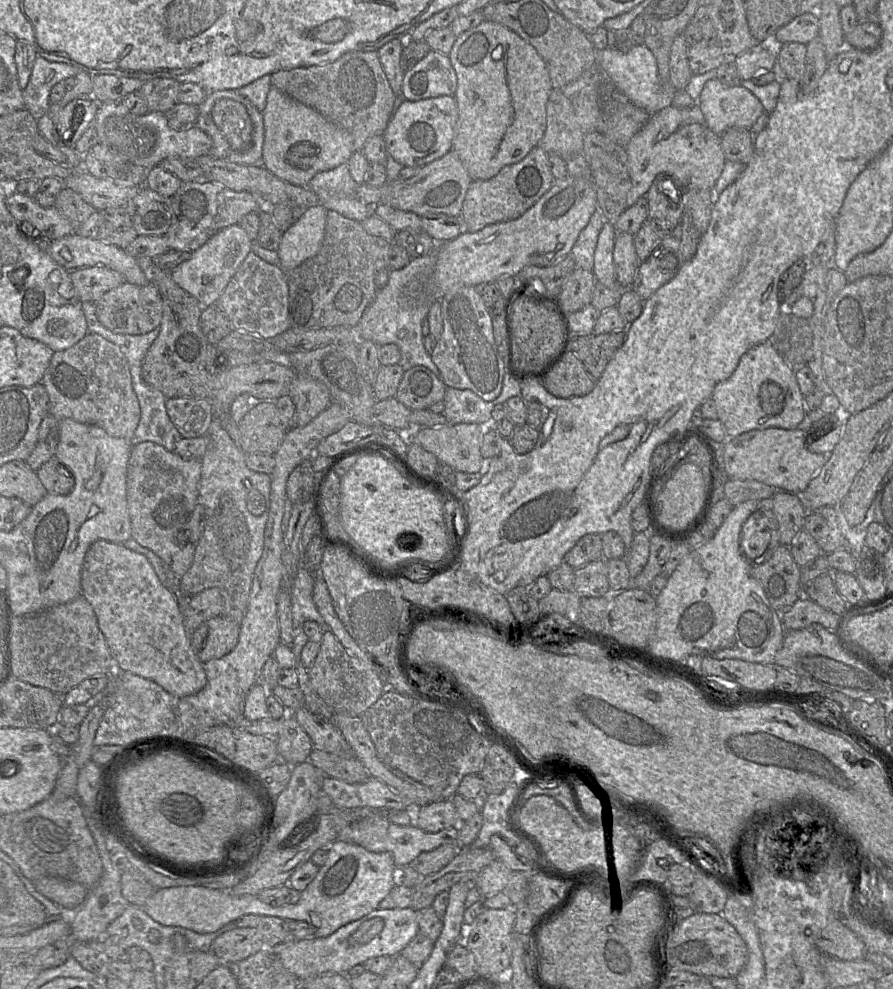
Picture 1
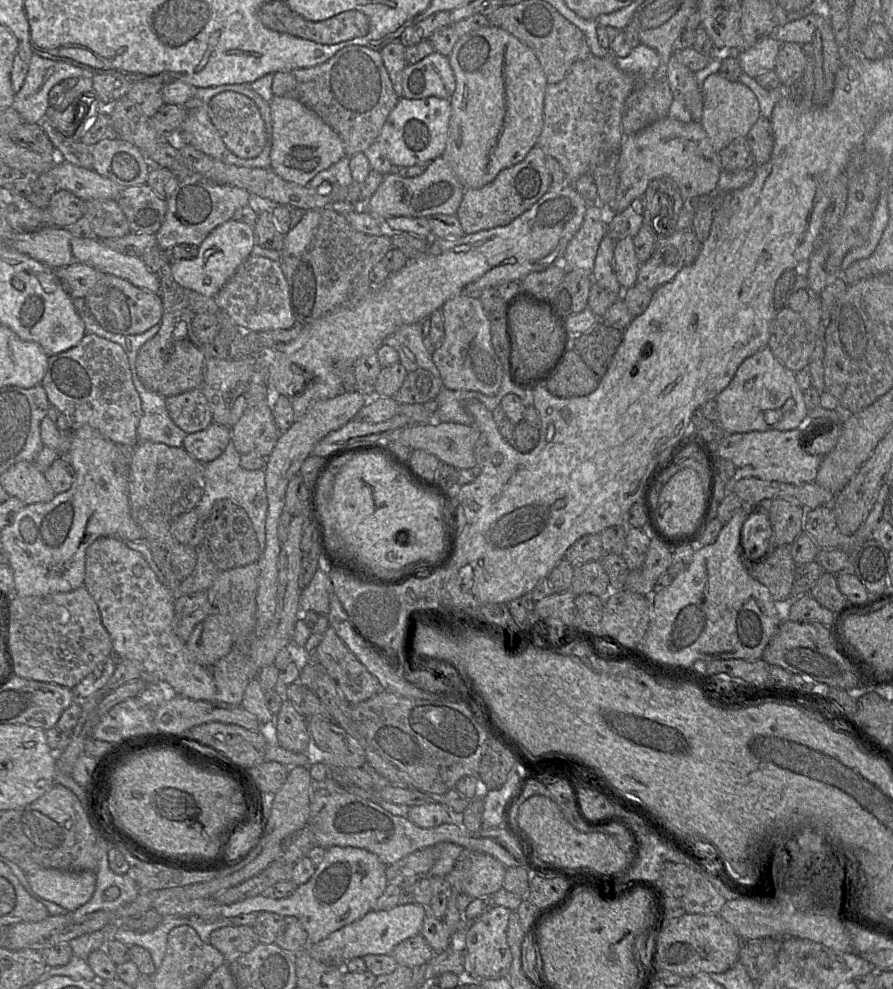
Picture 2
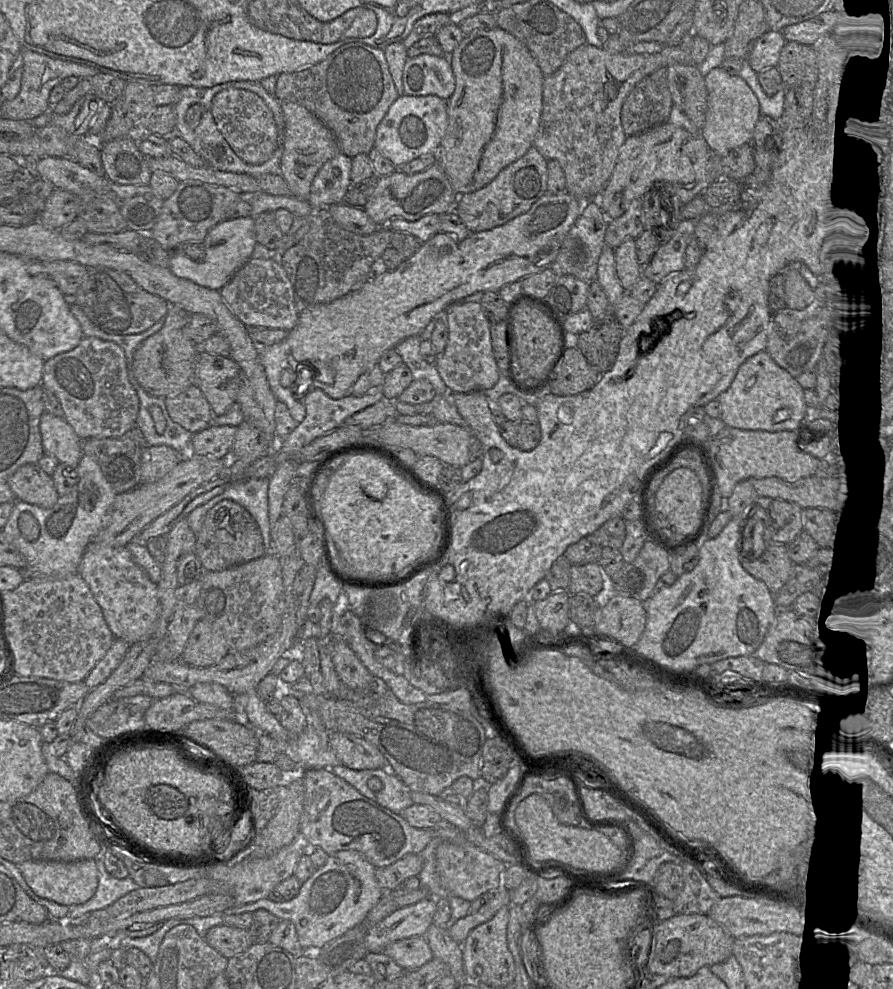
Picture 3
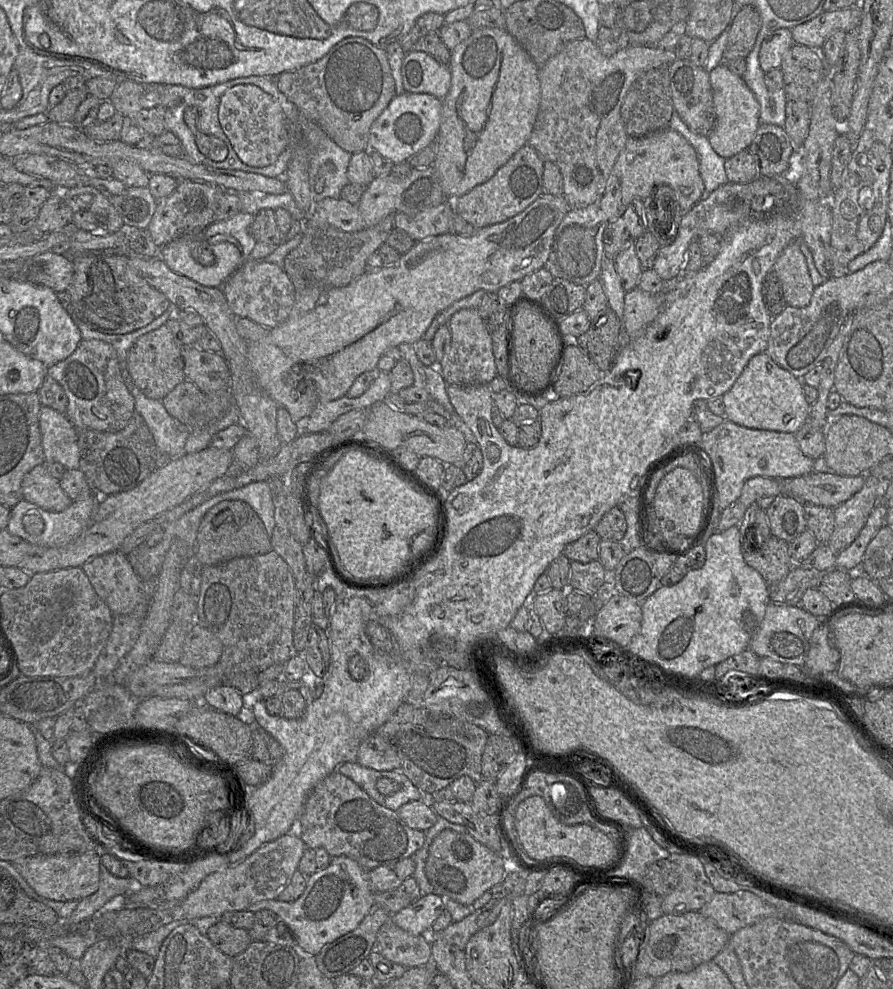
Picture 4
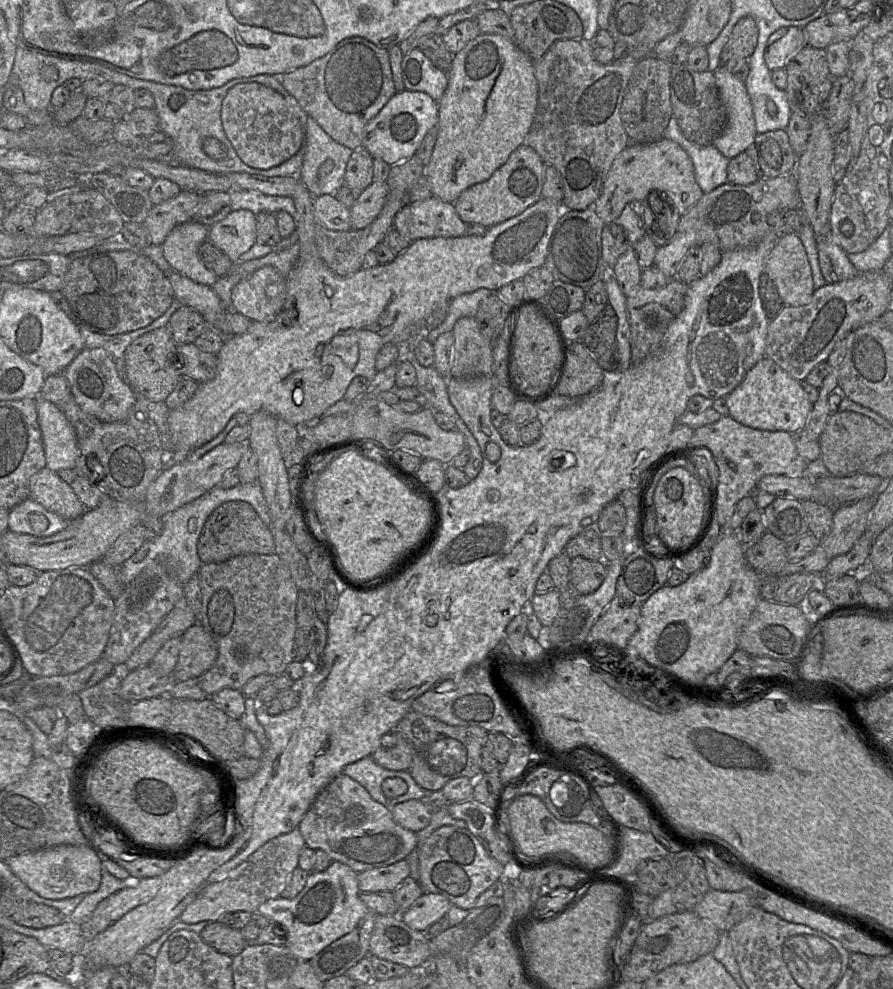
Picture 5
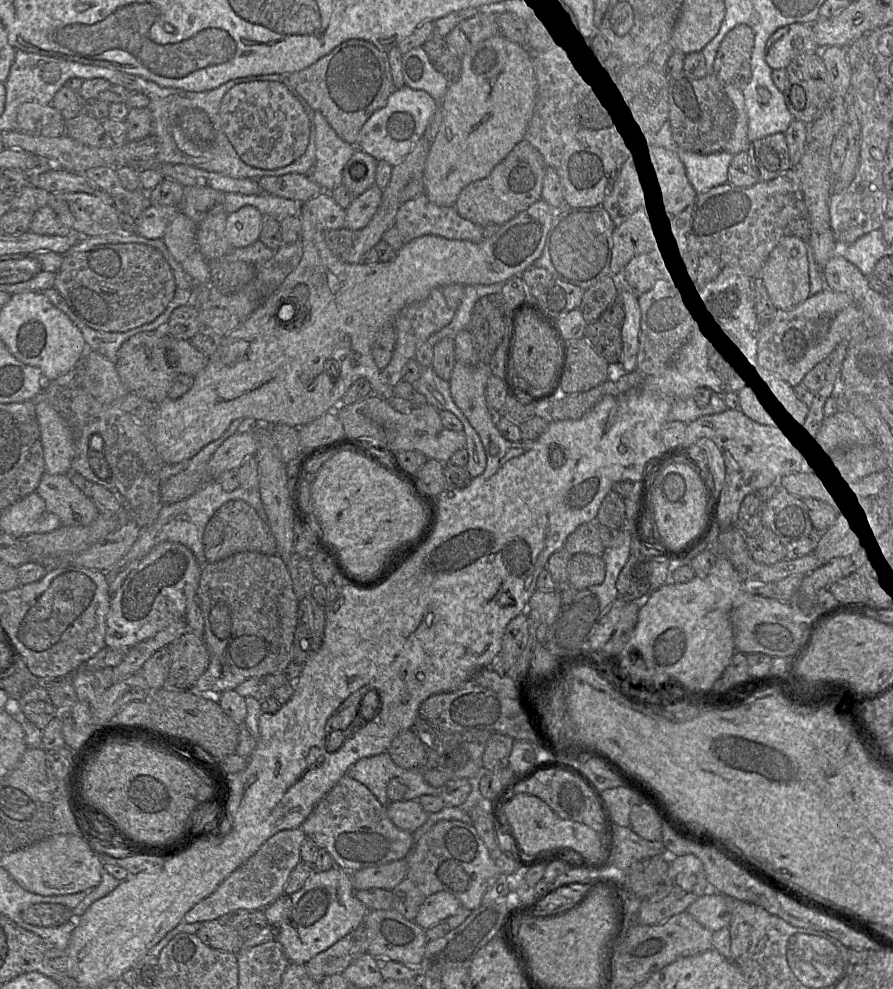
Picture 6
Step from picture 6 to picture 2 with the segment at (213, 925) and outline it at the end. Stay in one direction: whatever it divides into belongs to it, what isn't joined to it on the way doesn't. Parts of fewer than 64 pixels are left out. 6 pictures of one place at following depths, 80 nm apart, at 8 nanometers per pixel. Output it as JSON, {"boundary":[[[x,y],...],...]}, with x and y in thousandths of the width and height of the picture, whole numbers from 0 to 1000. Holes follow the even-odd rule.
{"boundary":[[[275,935],[253,936],[235,945],[235,954],[250,966],[253,974],[282,962],[290,953],[284,938]]]}

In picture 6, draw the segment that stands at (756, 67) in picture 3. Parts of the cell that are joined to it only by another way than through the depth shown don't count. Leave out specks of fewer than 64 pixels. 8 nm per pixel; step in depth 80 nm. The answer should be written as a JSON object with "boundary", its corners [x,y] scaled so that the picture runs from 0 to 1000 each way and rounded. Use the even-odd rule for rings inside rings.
{"boundary":[[[888,23],[884,31],[860,48],[858,63],[862,69],[879,69],[898,54],[918,54],[914,42],[910,23]]]}

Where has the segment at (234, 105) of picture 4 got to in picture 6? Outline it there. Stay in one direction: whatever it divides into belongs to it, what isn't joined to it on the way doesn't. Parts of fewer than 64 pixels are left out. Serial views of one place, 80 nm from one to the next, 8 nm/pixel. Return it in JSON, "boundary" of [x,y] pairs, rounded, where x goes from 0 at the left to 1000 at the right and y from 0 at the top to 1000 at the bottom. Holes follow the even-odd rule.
{"boundary":[[[308,82],[261,87],[246,107],[249,131],[275,166],[296,172],[319,169],[337,159],[346,146],[347,120],[323,88]]]}

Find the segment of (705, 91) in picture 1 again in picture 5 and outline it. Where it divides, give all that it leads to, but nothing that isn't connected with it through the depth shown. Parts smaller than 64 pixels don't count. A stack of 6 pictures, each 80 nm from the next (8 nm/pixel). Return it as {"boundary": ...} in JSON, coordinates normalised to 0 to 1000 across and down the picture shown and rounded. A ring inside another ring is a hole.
{"boundary":[[[798,73],[814,114],[814,125],[798,148],[820,161],[837,153],[845,142],[848,132],[843,108],[833,83],[820,73]]]}

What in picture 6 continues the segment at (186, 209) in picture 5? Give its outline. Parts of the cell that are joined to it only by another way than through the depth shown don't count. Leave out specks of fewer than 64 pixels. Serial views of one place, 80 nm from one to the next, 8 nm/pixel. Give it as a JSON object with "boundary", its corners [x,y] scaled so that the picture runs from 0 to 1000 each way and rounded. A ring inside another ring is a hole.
{"boundary":[[[167,207],[152,221],[152,237],[165,242],[183,242],[187,229],[200,213],[200,207]]]}

